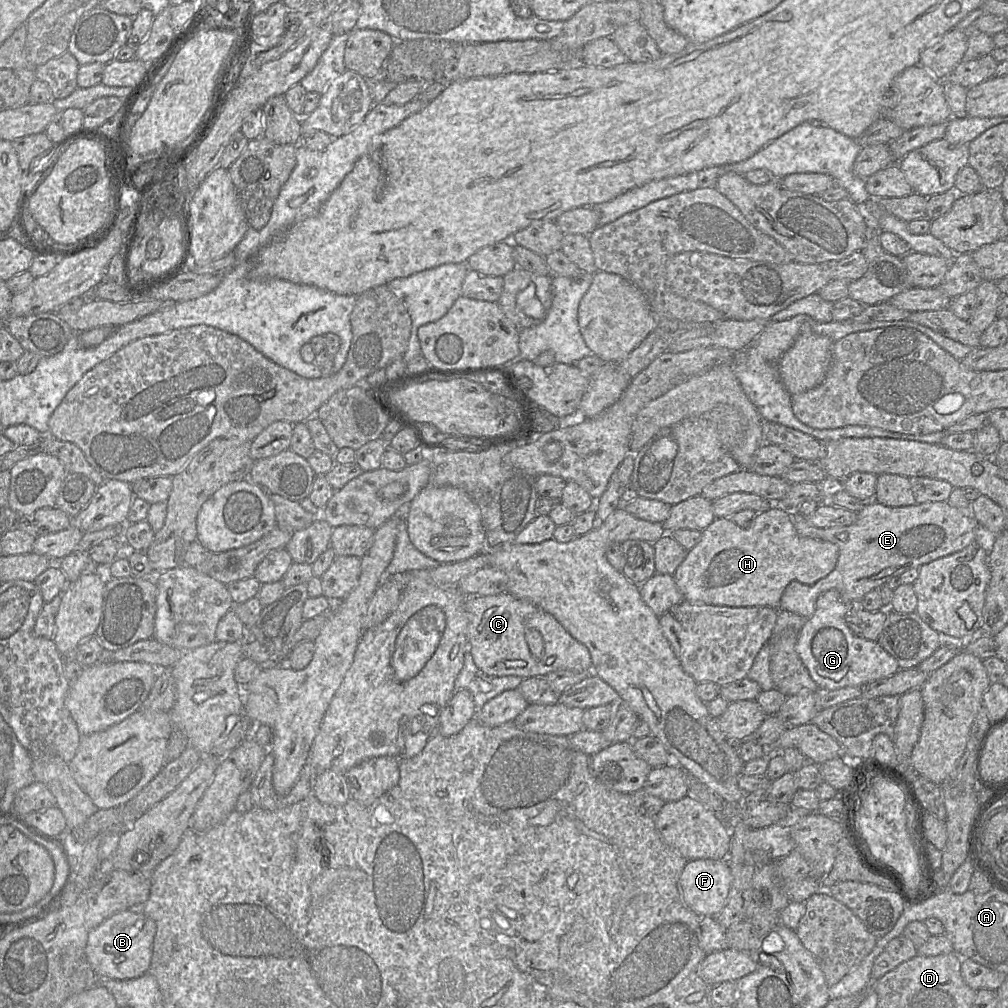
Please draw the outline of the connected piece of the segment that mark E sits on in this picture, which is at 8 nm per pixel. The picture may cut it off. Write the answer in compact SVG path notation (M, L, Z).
M872 500L865 503L857 513L857 520L848 526L818 528L796 511L793 521L799 535L829 541L839 549L836 566L826 577L811 585L792 581L781 596L778 610L796 613L805 619L813 615L818 596L830 589L837 590L846 604L859 604L865 594L887 584L893 577L958 552L978 536L978 525L971 510L961 511L947 501L887 507Z

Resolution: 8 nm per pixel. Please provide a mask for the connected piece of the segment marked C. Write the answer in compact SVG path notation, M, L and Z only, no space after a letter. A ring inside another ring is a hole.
M510 593L467 596L464 610L468 618L468 639L474 663L490 676L515 675L521 678L544 676L556 670L592 673L588 648L573 638L550 613L530 601ZM535 629L543 638L543 654L534 656L527 644L526 630Z

